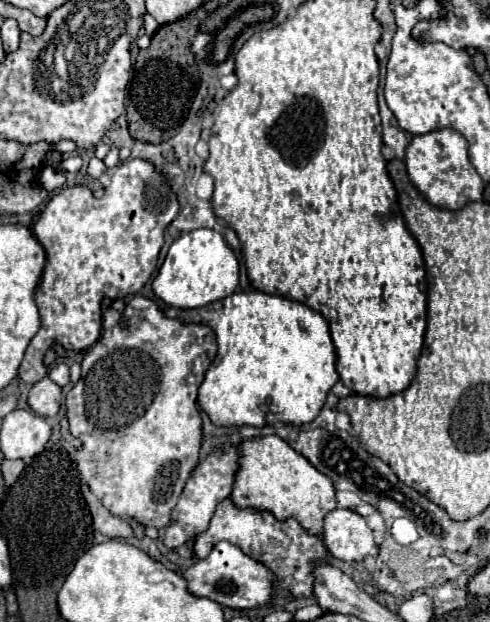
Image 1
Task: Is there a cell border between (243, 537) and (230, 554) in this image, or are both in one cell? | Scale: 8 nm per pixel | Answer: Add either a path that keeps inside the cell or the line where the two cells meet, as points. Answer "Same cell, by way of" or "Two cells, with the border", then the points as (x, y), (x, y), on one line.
Two cells, with the border (196, 560), (209, 556), (219, 542), (231, 542), (231, 544), (238, 546), (247, 556), (266, 564), (273, 571), (276, 578), (277, 592)

